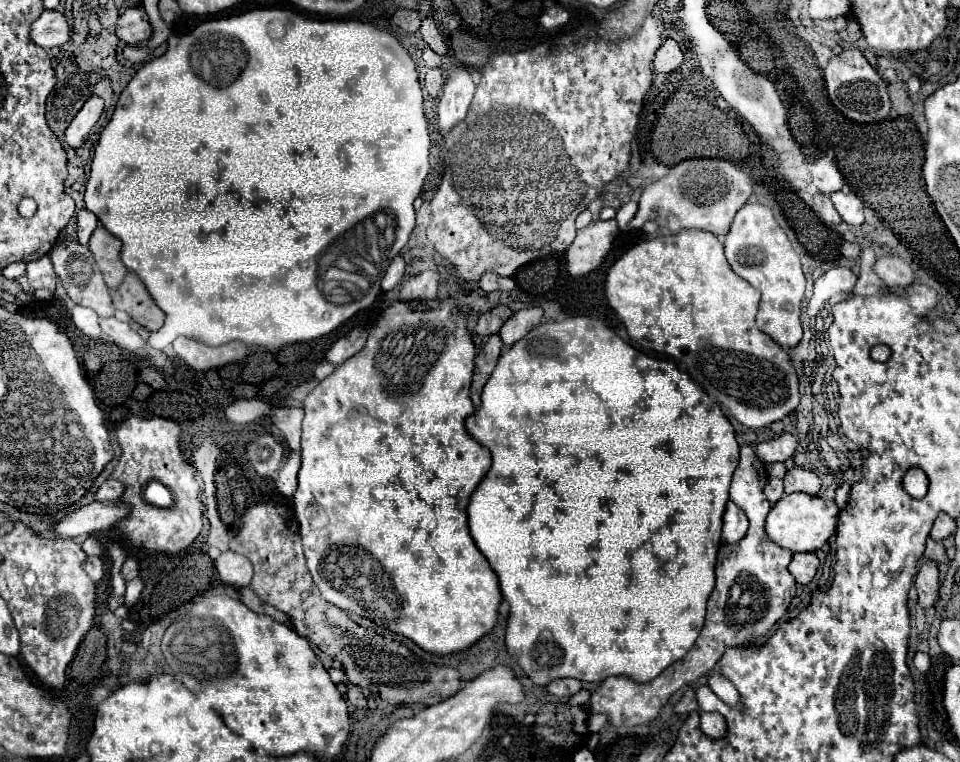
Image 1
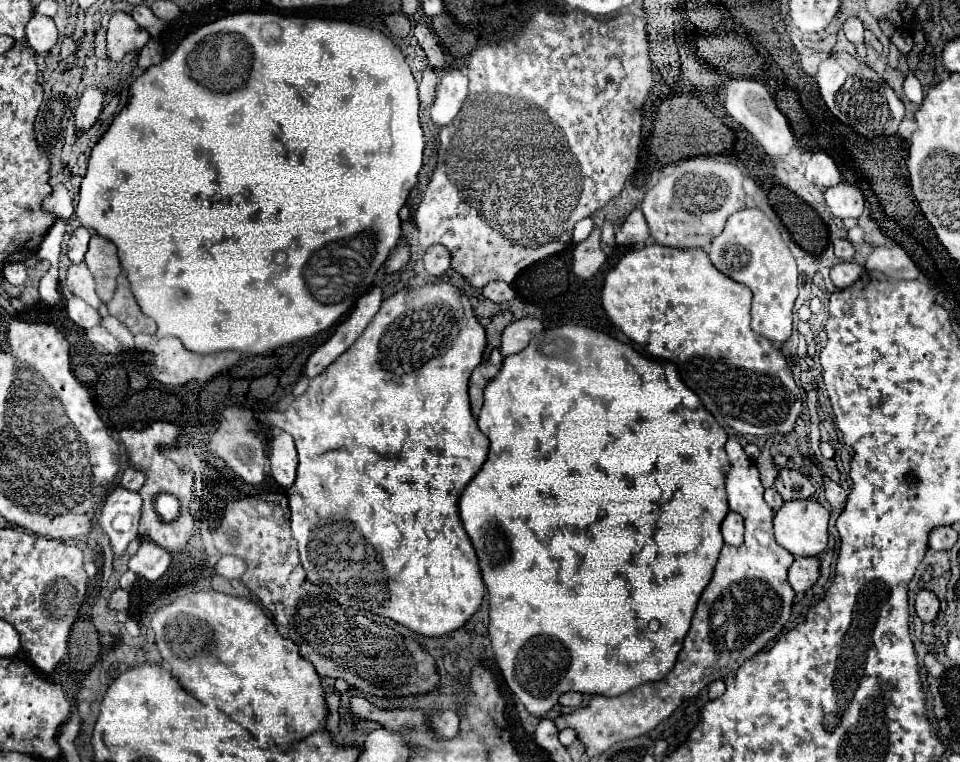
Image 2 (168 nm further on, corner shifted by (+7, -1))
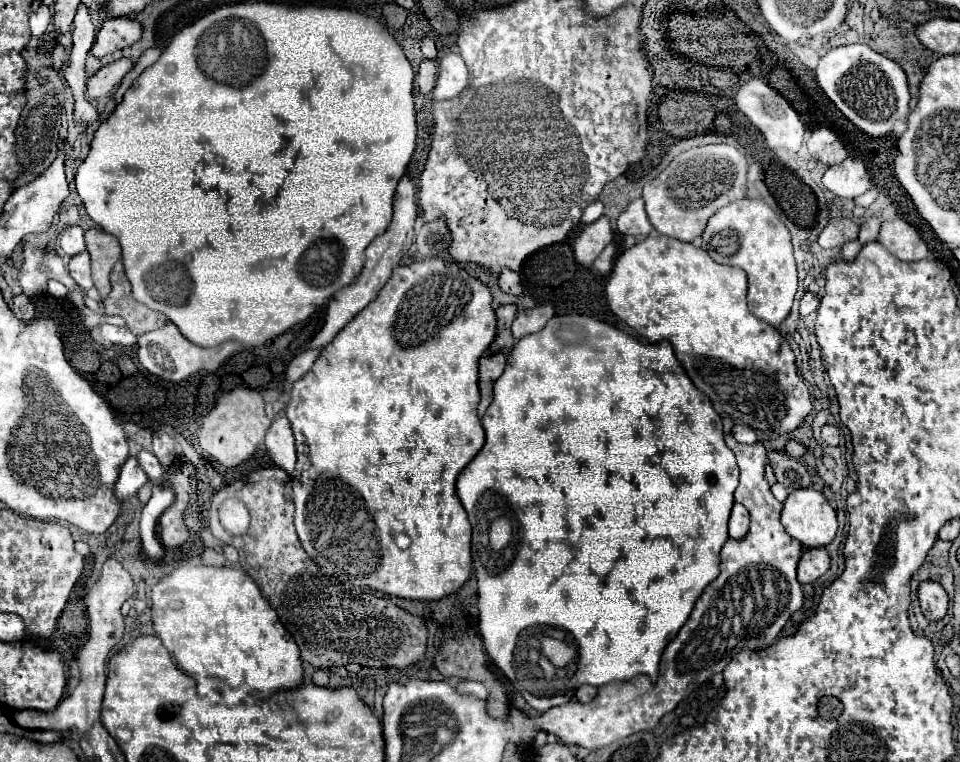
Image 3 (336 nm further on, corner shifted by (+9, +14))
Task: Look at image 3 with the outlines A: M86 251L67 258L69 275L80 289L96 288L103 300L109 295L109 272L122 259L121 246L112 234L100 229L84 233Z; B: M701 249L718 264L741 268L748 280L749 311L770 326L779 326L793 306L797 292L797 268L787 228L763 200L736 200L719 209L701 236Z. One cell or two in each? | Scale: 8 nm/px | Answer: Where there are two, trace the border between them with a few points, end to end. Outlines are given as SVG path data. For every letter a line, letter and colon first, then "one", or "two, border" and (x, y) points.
A: two, border (86, 250), (89, 255), (91, 279), (94, 286)
B: one

